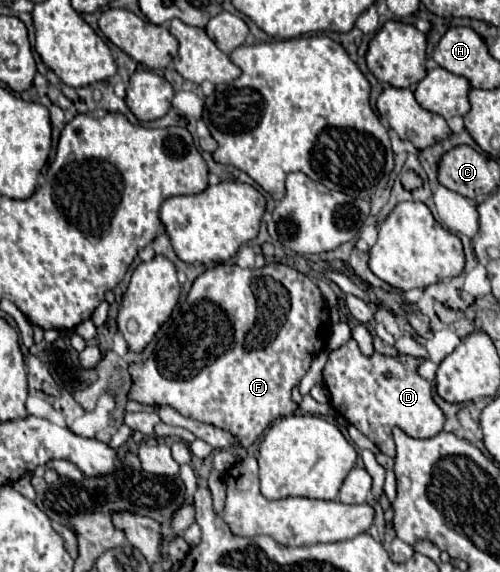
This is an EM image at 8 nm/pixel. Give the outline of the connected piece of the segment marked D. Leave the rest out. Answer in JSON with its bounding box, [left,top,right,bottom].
[323,338,445,456]

